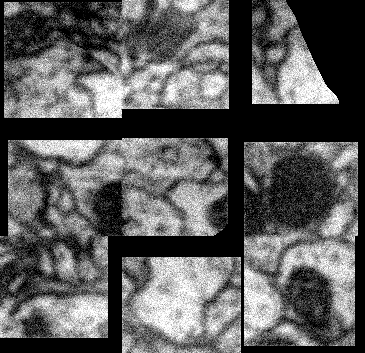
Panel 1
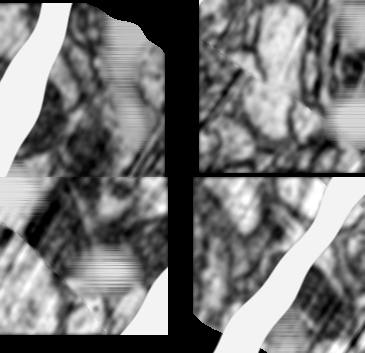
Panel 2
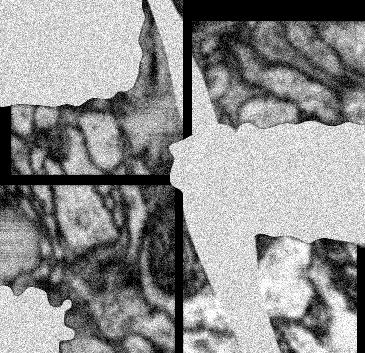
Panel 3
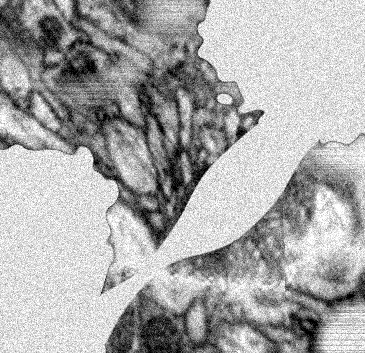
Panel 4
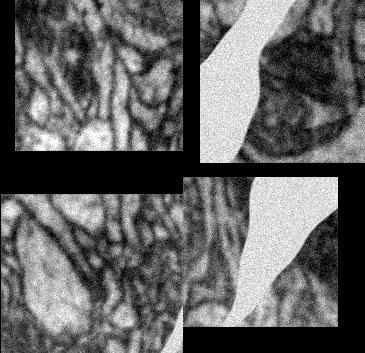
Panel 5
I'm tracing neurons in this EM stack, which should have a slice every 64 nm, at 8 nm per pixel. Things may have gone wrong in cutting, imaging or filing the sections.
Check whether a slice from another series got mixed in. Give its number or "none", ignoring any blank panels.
1

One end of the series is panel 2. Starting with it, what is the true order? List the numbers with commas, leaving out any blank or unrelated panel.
2, 3, 4, 5

